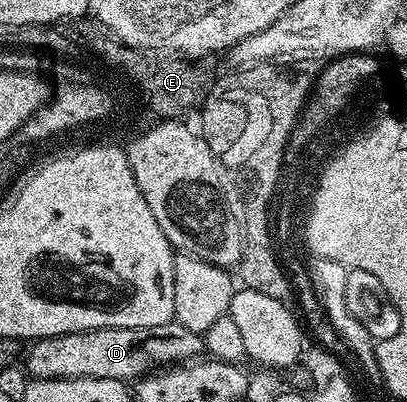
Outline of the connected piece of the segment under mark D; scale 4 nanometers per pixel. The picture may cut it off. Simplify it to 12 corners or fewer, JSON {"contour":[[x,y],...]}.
{"contour":[[174,320],[26,347],[31,378],[138,380],[186,364],[202,334]]}

